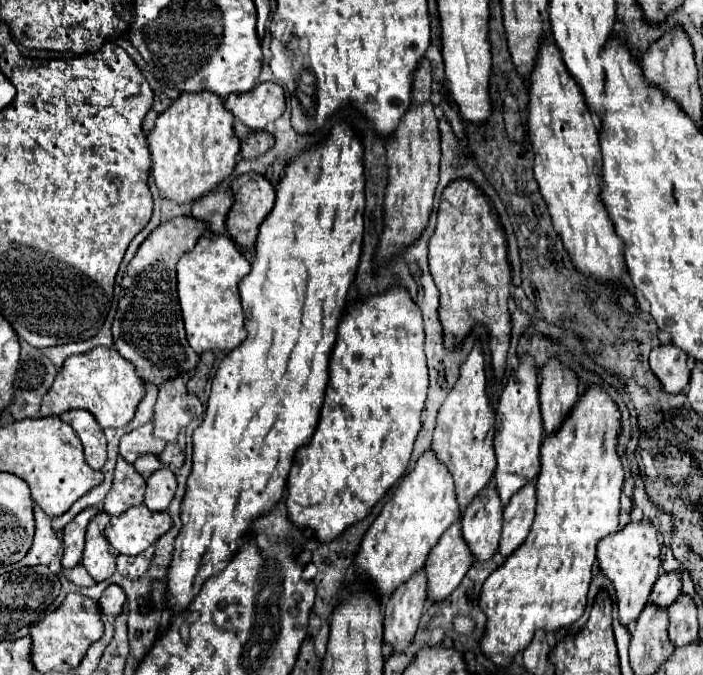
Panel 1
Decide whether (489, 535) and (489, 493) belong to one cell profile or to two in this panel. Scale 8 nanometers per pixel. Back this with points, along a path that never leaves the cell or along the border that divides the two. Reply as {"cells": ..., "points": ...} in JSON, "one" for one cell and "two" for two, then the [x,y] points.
{"cells":"one","points":[[493,527]]}

